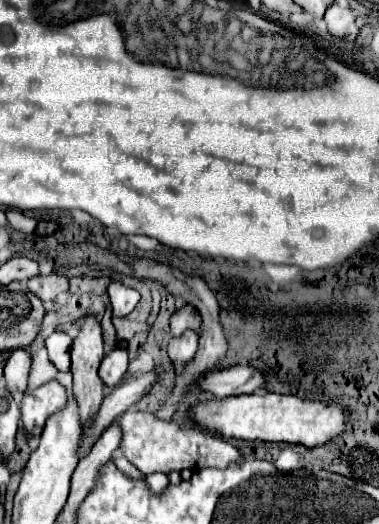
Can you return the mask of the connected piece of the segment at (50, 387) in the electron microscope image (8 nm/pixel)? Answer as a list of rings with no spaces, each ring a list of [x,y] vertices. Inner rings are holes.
[[[48,381],[32,393],[26,393],[20,407],[24,429],[30,435],[40,435],[46,419],[66,407],[66,389],[58,381]]]

